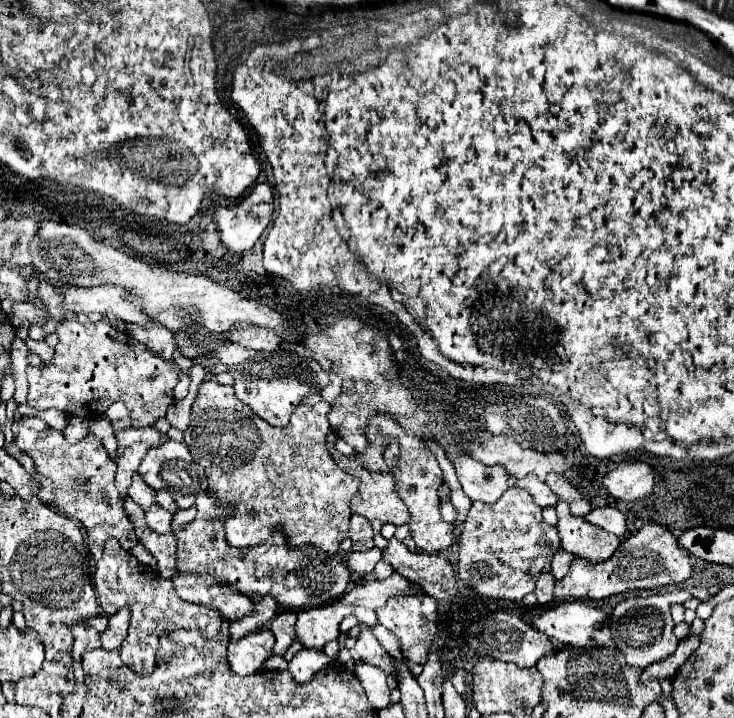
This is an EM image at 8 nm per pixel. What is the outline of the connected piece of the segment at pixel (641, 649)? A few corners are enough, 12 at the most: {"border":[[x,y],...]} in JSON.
{"border":[[685,590],[621,601],[611,615],[629,667],[649,667],[679,645],[671,605]]}

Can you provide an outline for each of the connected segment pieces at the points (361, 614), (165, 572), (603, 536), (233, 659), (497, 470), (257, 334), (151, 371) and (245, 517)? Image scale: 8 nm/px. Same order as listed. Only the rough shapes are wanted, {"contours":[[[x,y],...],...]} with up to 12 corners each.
{"contours":[[[355,606],[353,614],[368,627],[378,623],[373,610]],[[129,497],[124,509],[139,543],[157,559],[159,575],[177,569],[175,535],[151,531]],[[557,503],[563,549],[591,563],[609,559],[619,537]],[[269,629],[229,643],[237,675],[255,675],[273,655]],[[455,455],[471,501],[495,503],[507,491],[503,467]],[[237,325],[227,335],[245,349],[279,351],[283,339],[273,329]],[[109,319],[59,325],[29,407],[131,427],[166,416],[179,367]],[[201,383],[185,429],[233,547],[285,527],[337,553],[359,481],[327,451],[329,403],[289,425]]]}

